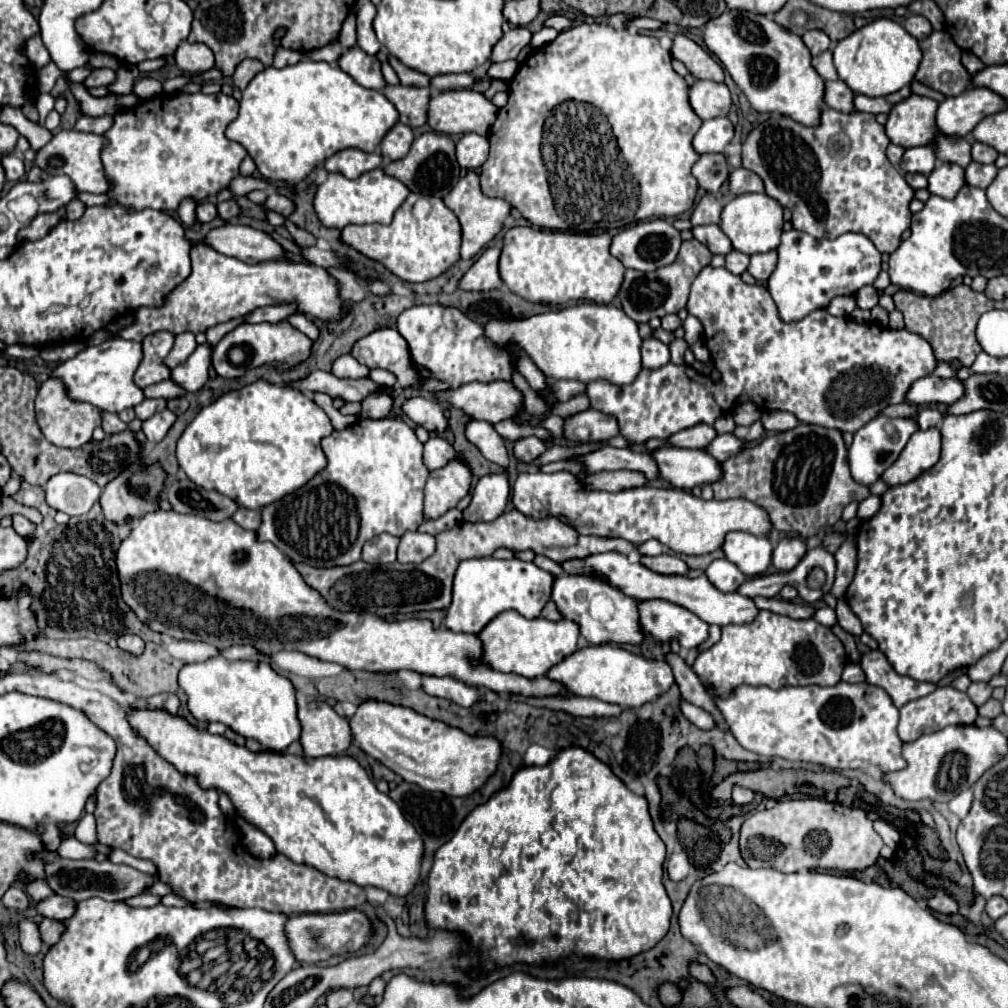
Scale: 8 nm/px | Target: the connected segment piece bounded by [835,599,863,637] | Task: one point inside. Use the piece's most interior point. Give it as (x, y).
(846, 618)

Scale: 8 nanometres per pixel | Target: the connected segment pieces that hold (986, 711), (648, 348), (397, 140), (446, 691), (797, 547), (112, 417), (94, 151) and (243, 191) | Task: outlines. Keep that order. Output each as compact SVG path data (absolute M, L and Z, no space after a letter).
M989 699L987 703L983 703L983 705L979 707L979 715L989 717L989 719L997 717L999 713L1001 713L1001 701L997 701L997 699Z
M645 339L641 347L641 361L645 369L659 369L669 361L669 347L659 339Z
M395 123L381 141L381 155L387 161L401 159L401 157L405 157L405 153L409 153L411 143L413 143L411 127L403 125L403 123Z
M421 675L421 687L425 693L449 699L461 707L471 707L475 701L481 699L481 695L477 695L477 691L471 685L467 685L455 677L449 677L449 675L445 675L445 677Z
M785 537L773 549L773 565L779 571L791 571L799 559L805 555L807 547L799 537Z
M103 413L103 423L101 423L101 427L103 427L103 431L105 431L107 435L115 435L115 433L123 433L129 425L123 423L123 421L117 417L117 413Z
M59 131L53 135L53 139L37 151L35 155L35 165L43 169L47 175L67 175L71 177L73 185L77 185L77 191L87 191L87 193L107 193L109 183L103 173L103 165L99 159L99 151L103 147L105 139L95 133L81 133L81 131Z
M237 177L233 179L233 183L229 185L229 189L235 193L235 197L241 197L241 195L247 195L249 191L253 189L267 189L269 183L261 181L261 179L255 179L255 177Z

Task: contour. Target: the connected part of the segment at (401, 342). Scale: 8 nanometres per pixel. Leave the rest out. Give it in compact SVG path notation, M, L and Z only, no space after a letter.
M393 327L375 329L367 337L355 341L351 355L369 369L381 367L395 373L403 389L411 387L419 379L419 373L411 365L407 343Z

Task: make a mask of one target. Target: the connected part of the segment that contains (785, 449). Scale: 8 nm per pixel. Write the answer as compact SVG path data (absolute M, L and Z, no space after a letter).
M797 425L795 429L763 437L741 453L721 463L721 479L713 483L715 499L747 499L769 513L775 529L789 535L813 537L821 529L833 527L841 511L851 501L869 497L869 489L853 481L847 463L847 447L841 431L815 425Z

